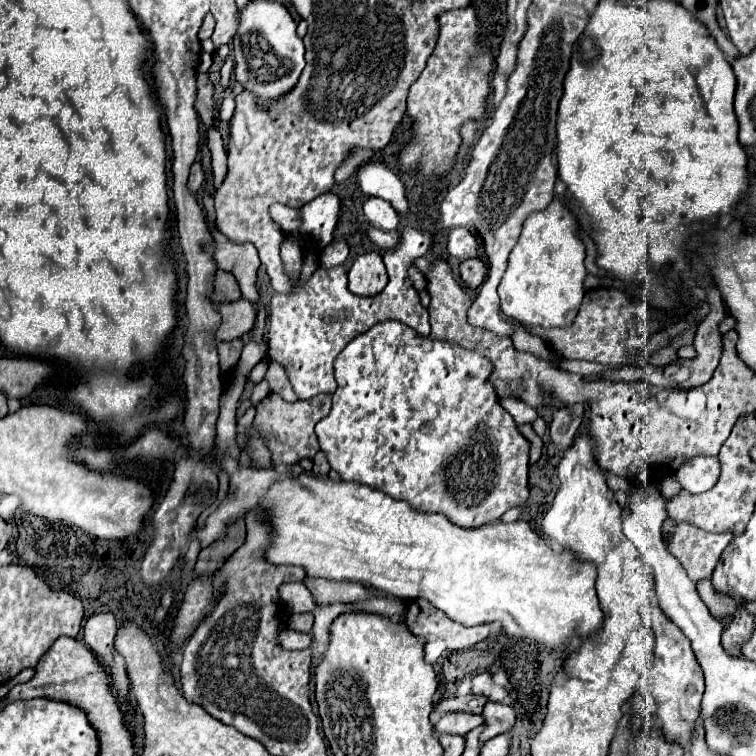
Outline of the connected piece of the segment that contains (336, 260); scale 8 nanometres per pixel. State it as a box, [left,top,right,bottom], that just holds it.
[319,240,349,268]

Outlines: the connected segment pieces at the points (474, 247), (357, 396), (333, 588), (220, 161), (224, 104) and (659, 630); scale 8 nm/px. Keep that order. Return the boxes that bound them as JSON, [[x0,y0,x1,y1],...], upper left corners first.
[[447,226,481,260],[315,322,529,528],[305,578,371,606],[207,127,227,188],[219,97,235,124],[651,600,705,748]]

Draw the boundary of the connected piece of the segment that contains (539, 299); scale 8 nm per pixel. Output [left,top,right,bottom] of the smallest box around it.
[499,198,585,328]

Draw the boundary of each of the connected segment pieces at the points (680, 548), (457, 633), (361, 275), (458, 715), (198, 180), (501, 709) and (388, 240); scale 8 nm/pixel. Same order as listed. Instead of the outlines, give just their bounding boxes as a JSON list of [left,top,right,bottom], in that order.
[[669,522,731,582],[405,600,491,653],[349,252,387,296],[437,712,483,734],[189,162,205,192],[481,702,515,742],[367,228,401,250]]

